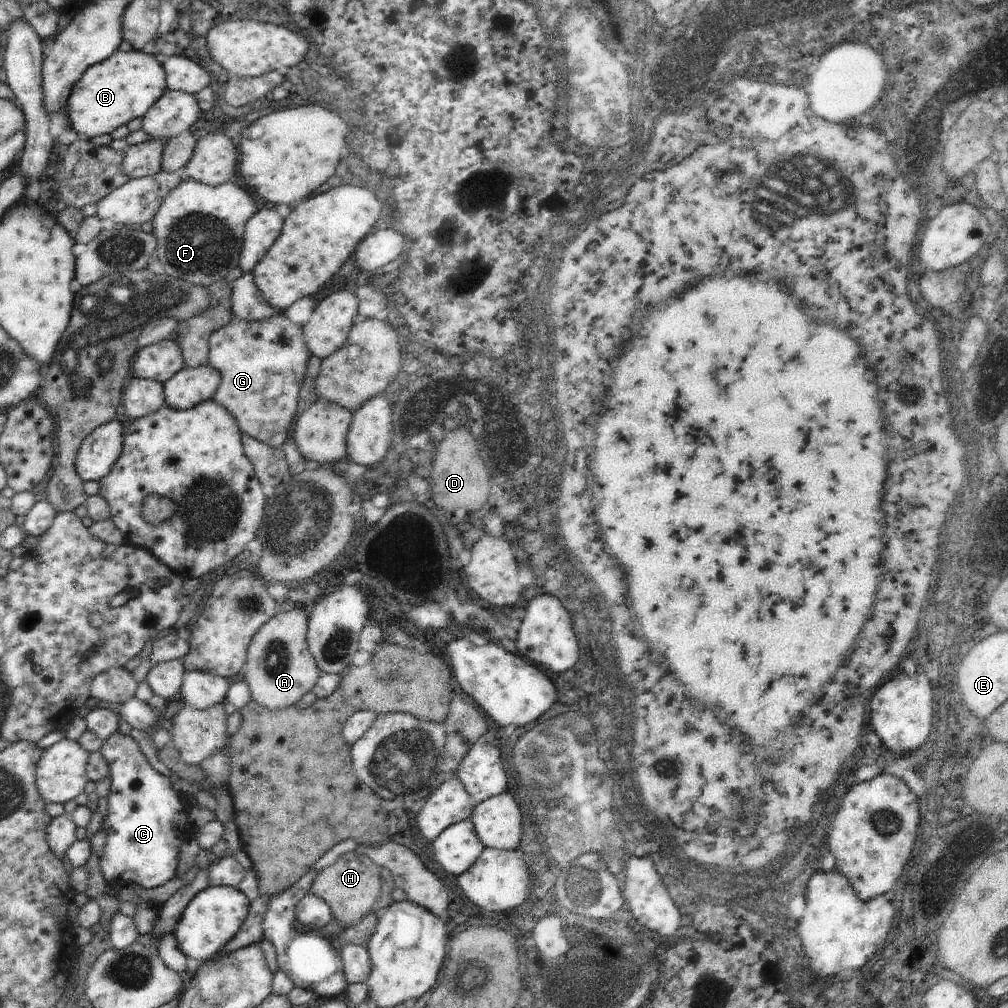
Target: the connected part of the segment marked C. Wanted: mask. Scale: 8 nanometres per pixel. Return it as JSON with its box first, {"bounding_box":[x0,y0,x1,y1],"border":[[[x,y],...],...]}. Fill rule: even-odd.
{"bounding_box":[99,731,197,889],"border":[[[116,731],[100,752],[108,761],[111,777],[108,816],[101,827],[107,829],[107,844],[99,861],[102,874],[108,885],[120,880],[142,889],[158,888],[174,878],[180,846],[197,834],[197,828],[190,823],[170,778],[148,763],[133,737]]]}

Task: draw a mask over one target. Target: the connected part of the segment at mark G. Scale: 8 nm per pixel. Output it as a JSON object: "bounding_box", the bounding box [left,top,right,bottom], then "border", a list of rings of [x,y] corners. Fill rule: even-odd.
{"bounding_box":[209,313,312,448],"border":[[[286,313],[267,321],[248,322],[234,317],[226,326],[213,332],[209,340],[209,364],[221,372],[221,381],[212,399],[236,419],[242,433],[271,447],[282,448],[287,442],[290,424],[294,422],[298,392],[310,358],[312,354],[304,342],[303,328],[292,324]]]}

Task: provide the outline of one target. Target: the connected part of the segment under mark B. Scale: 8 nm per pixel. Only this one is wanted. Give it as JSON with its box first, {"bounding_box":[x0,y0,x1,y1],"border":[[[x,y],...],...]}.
{"bounding_box":[66,48,166,139],"border":[[[133,48],[128,52],[116,49],[106,60],[86,69],[72,87],[66,105],[74,130],[91,139],[110,134],[138,116],[142,118],[166,90],[165,70],[155,54],[142,49]]]}

